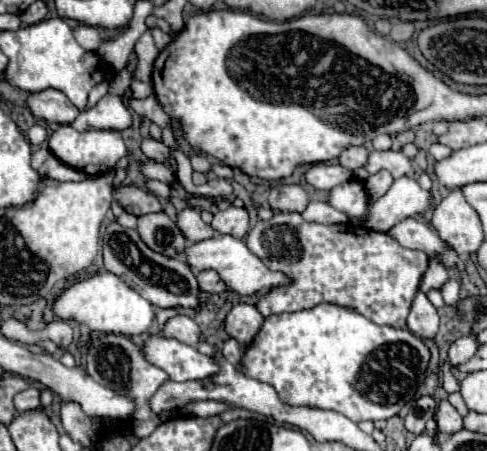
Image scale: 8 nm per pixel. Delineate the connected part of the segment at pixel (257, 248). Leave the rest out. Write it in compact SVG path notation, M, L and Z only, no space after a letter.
M276 212L272 220L258 222L246 236L248 248L264 262L274 264L278 262L278 270L288 274L294 284L284 288L274 288L270 294L262 296L256 308L262 316L282 314L282 312L298 312L304 308L314 308L318 304L336 304L350 308L374 324L392 326L392 328L406 328L406 316L410 312L410 304L418 292L420 278L424 276L430 258L426 252L410 250L400 246L394 238L384 232L356 228L352 224L314 224L306 222L298 212Z

